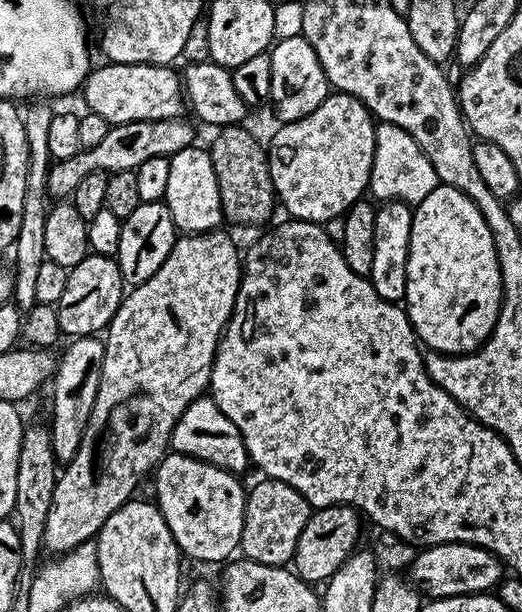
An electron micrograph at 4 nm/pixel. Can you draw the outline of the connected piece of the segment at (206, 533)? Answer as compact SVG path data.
M173 452L156 466L155 477L155 504L160 506L160 514L166 519L166 527L170 527L170 535L174 535L181 554L196 561L227 562L240 547L246 500L246 485L240 482L243 480L222 467Z

